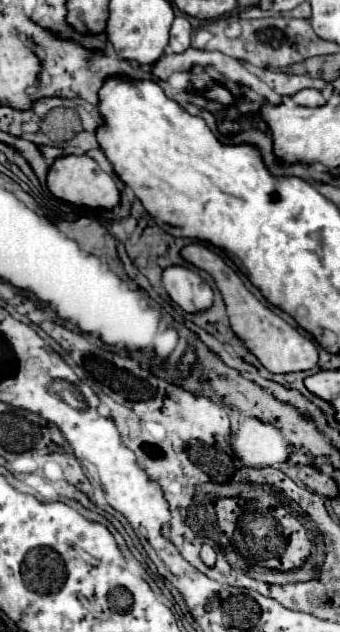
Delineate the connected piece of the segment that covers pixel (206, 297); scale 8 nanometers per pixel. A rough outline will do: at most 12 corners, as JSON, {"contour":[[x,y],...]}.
{"contour":[[166,268],[162,286],[188,314],[210,308],[212,288],[196,272]]}

